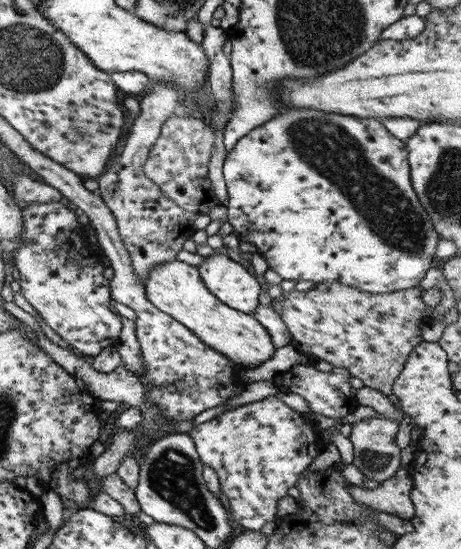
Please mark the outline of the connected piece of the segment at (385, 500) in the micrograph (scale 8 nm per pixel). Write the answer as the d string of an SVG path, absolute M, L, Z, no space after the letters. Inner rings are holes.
M399 467L392 477L381 481L379 486L373 489L364 490L351 485L350 497L356 503L362 503L373 510L410 520L414 515L414 508L409 499L412 485L410 472L410 468Z

